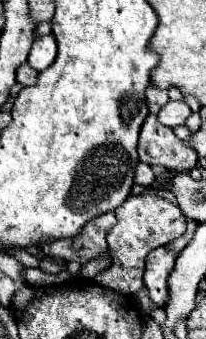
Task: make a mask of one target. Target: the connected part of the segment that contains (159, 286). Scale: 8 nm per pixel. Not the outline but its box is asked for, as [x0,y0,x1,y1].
[144,248,176,306]

